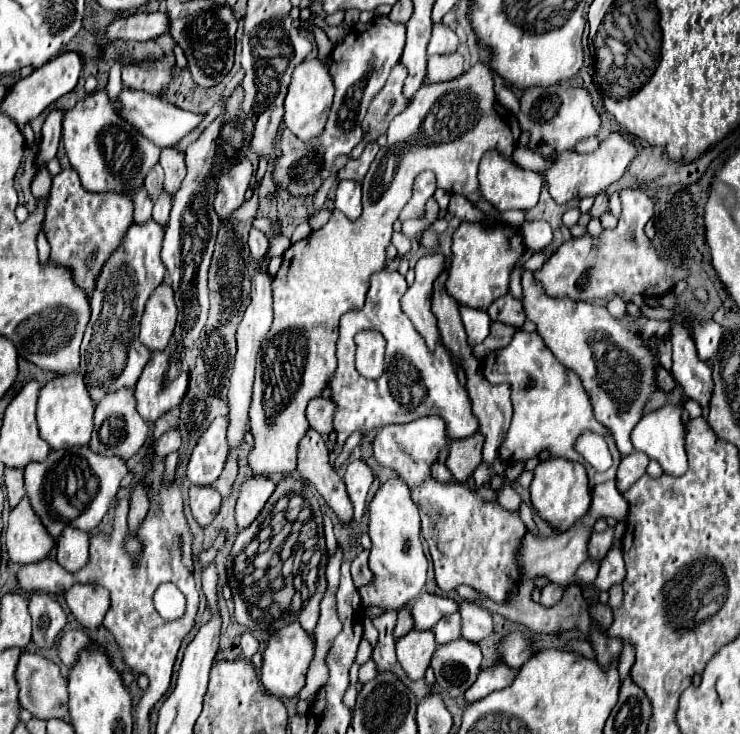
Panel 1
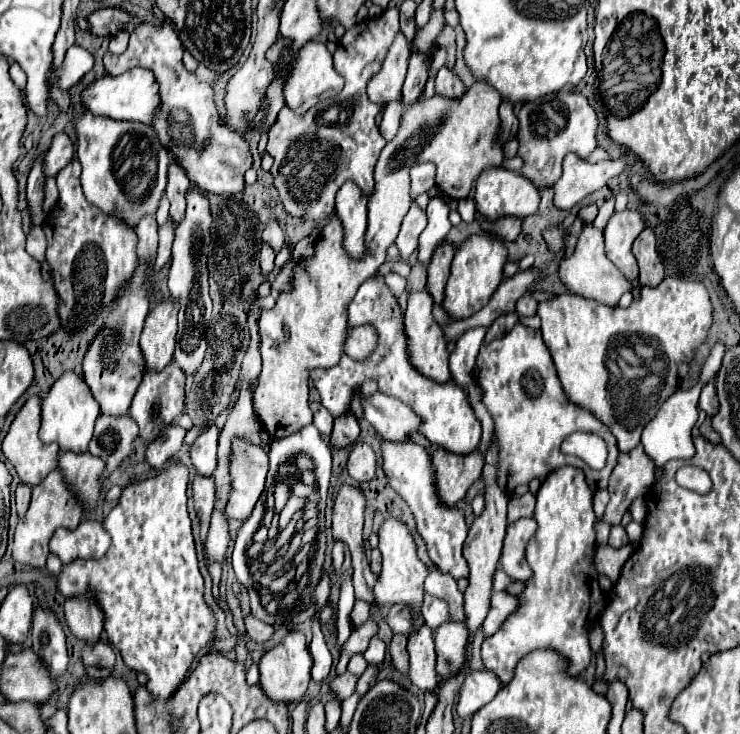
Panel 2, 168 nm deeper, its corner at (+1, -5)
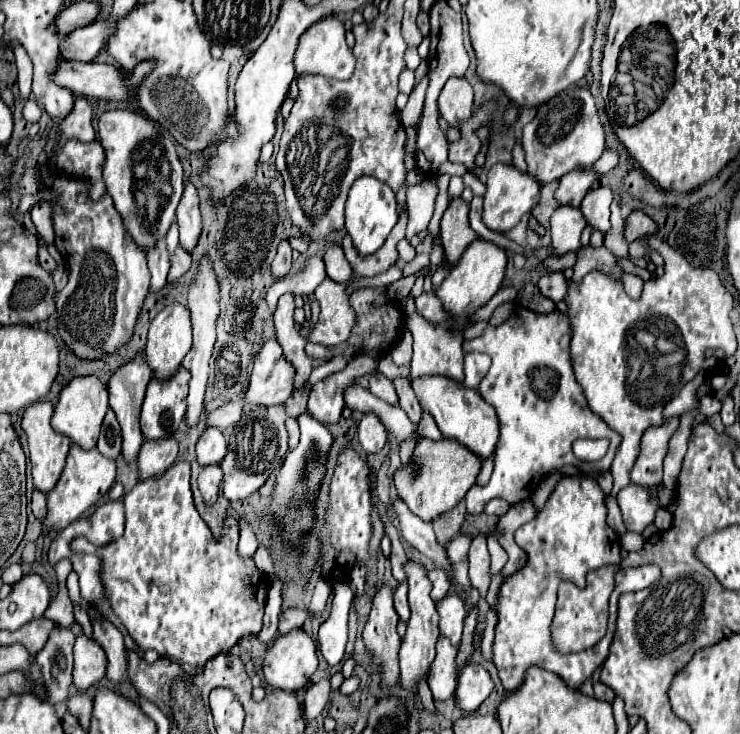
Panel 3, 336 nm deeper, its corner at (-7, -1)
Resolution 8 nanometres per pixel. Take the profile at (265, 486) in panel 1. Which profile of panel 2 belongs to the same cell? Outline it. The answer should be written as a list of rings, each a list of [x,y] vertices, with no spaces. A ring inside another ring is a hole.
[[[234,439],[230,451],[230,497],[224,509],[226,517],[244,521],[252,513],[258,497],[264,491],[266,473],[266,445]]]

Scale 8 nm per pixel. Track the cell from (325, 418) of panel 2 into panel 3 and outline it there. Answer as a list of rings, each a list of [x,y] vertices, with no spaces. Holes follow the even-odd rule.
[[[374,355],[372,357],[360,357],[356,363],[352,361],[350,367],[346,367],[338,373],[332,373],[326,379],[318,381],[312,387],[310,397],[308,397],[308,413],[324,425],[338,423],[342,409],[346,407],[346,403],[344,403],[346,389],[350,385],[354,385],[354,381],[360,375],[374,371],[376,367],[378,367],[378,361],[374,359]]]

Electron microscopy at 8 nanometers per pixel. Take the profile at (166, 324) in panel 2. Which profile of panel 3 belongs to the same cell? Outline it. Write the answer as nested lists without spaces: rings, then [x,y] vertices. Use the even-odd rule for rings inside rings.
[[[166,305],[150,325],[148,343],[144,349],[154,377],[168,379],[182,363],[192,347],[190,311],[184,305]]]

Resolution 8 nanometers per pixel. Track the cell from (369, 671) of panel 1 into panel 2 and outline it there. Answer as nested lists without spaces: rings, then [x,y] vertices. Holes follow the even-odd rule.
[[[344,671],[342,675],[336,675],[330,683],[330,691],[334,693],[334,697],[338,699],[346,699],[354,693],[354,685],[356,685],[356,675],[352,675],[350,671]]]

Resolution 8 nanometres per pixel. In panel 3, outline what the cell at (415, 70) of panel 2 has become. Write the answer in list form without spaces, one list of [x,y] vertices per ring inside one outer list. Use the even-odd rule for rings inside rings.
[[[422,77],[422,81],[418,81],[414,85],[414,91],[408,97],[408,103],[404,107],[404,111],[400,113],[400,119],[404,123],[404,127],[416,127],[422,115],[422,105],[424,105],[424,95],[426,95],[426,87],[428,87],[428,79]]]

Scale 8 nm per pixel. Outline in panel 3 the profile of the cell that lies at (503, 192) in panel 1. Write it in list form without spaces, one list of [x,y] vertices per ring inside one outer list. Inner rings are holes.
[[[496,163],[488,171],[488,181],[486,181],[486,195],[484,195],[484,213],[482,221],[486,223],[488,229],[492,231],[510,231],[516,227],[516,223],[532,211],[540,201],[540,183],[528,175],[520,173],[514,165],[504,165]]]

